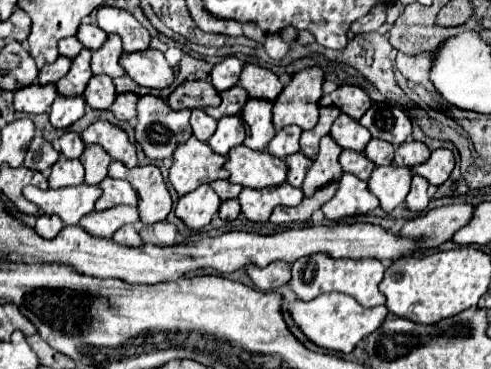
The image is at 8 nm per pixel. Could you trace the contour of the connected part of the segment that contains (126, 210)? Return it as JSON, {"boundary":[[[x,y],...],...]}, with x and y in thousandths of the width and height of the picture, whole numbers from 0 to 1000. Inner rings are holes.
{"boundary":[[[226,561],[214,572],[193,572],[189,583],[177,583],[161,610],[185,631],[189,642],[226,642],[242,615],[251,610],[275,610],[283,604],[283,572],[279,561]]]}

